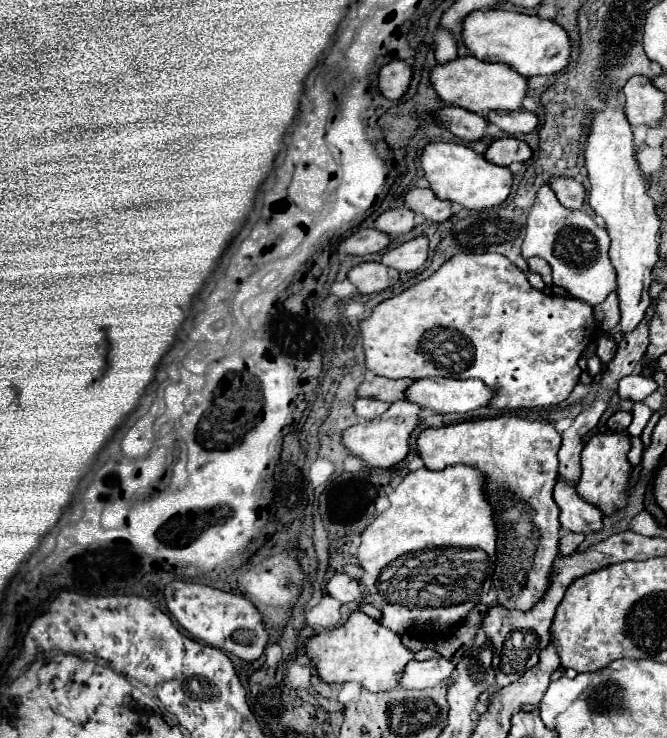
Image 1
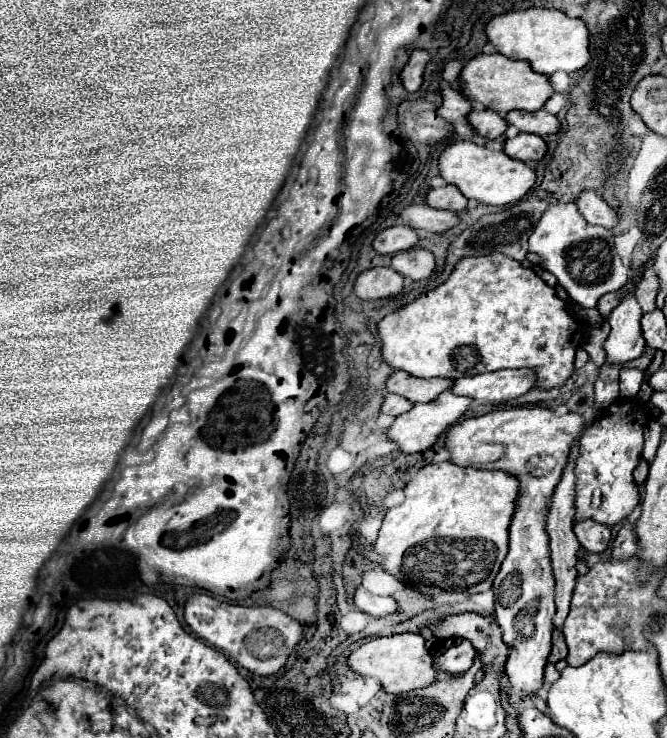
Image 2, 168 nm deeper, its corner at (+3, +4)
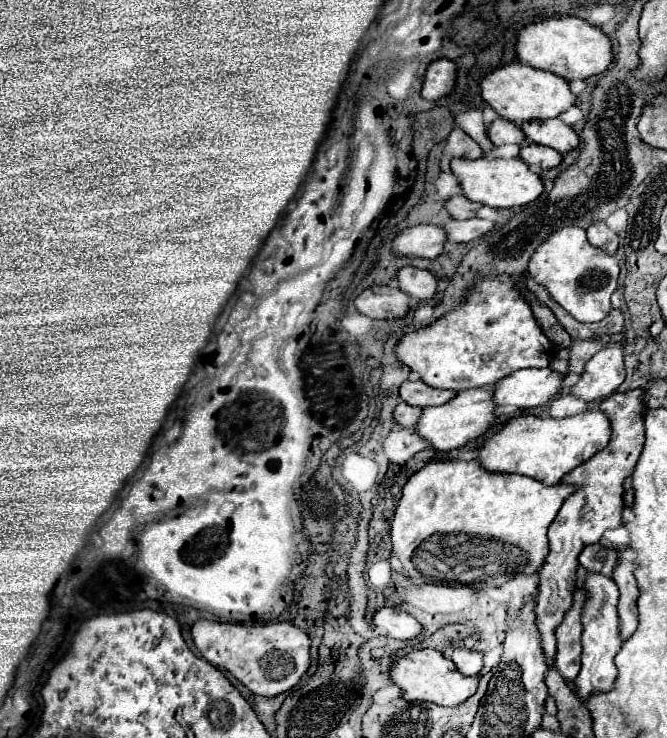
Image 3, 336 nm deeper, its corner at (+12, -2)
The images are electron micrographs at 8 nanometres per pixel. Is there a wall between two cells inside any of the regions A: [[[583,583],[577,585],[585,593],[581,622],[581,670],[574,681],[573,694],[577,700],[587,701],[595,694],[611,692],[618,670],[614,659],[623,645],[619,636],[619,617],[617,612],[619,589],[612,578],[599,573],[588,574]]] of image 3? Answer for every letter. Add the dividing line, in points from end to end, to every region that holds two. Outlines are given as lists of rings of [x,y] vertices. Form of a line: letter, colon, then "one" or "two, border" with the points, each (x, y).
A: one

